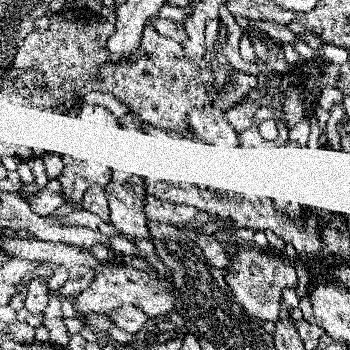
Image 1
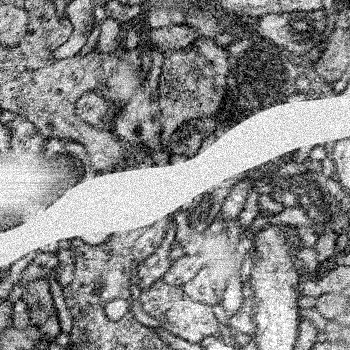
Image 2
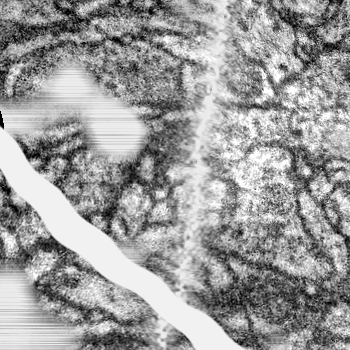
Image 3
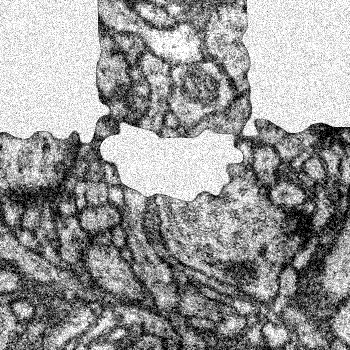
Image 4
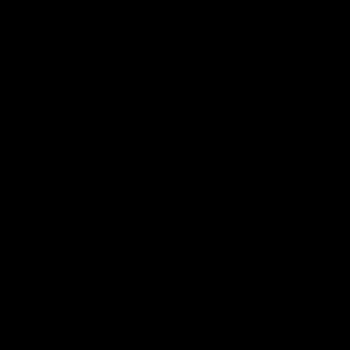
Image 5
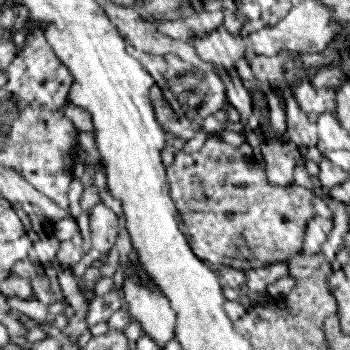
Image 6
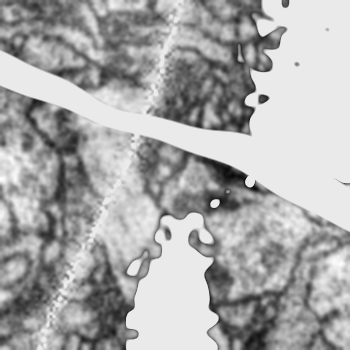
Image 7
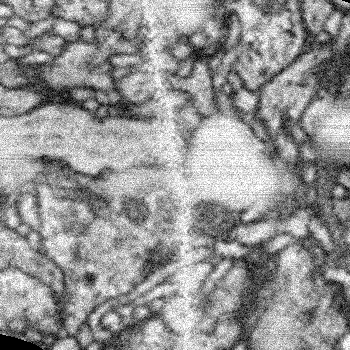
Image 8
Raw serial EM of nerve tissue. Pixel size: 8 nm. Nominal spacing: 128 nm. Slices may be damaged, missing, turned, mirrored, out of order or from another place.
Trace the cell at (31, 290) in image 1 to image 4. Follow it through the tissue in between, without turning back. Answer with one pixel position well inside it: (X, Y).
(9, 281)

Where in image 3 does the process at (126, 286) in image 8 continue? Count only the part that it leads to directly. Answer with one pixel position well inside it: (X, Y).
(267, 226)

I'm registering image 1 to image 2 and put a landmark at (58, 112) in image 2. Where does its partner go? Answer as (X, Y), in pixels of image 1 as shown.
(274, 97)

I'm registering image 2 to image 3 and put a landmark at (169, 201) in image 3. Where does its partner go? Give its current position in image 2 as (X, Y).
(198, 244)

